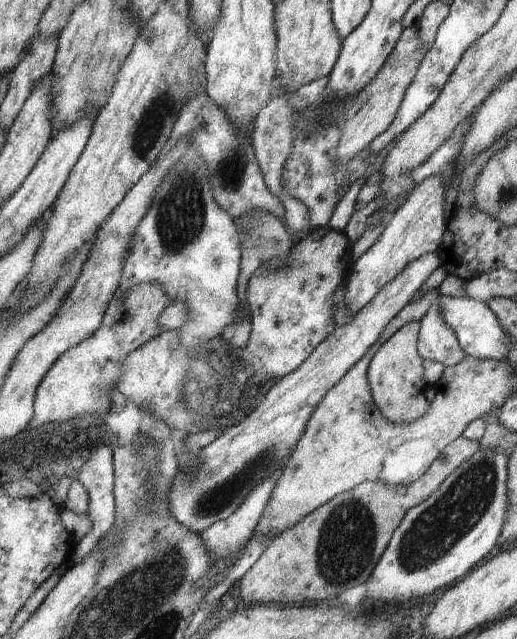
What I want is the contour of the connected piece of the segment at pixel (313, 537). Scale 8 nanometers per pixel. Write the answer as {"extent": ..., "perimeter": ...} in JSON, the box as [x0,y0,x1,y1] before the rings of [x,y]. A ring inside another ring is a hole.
{"extent":[240,436,479,605],"perimeter":[[[459,436],[441,451],[440,457],[431,463],[429,470],[412,485],[390,487],[379,482],[363,482],[317,507],[293,526],[273,537],[260,558],[240,579],[240,597],[244,604],[275,603],[280,605],[289,603],[289,601],[291,603],[303,603],[303,601],[309,601],[311,604],[321,603],[323,599],[337,597],[341,591],[367,582],[386,549],[393,531],[399,526],[405,513],[425,501],[463,461],[479,449],[478,440],[470,441]]]}

